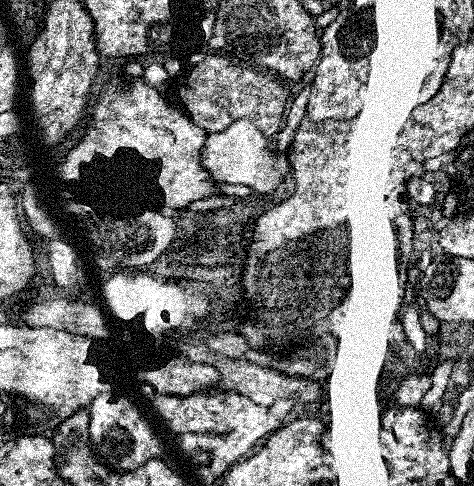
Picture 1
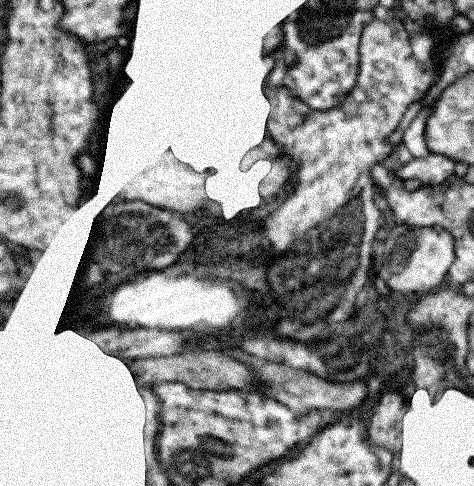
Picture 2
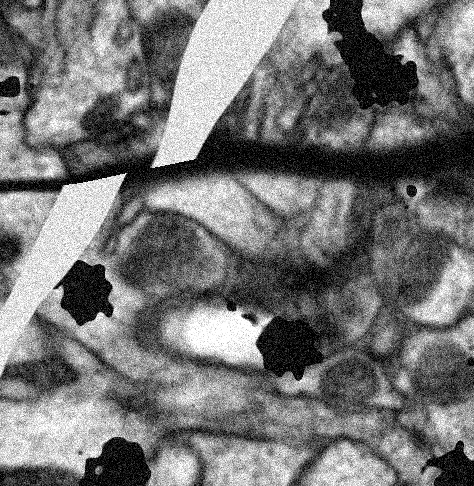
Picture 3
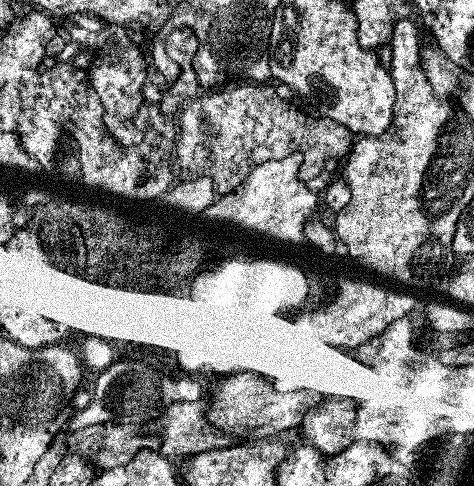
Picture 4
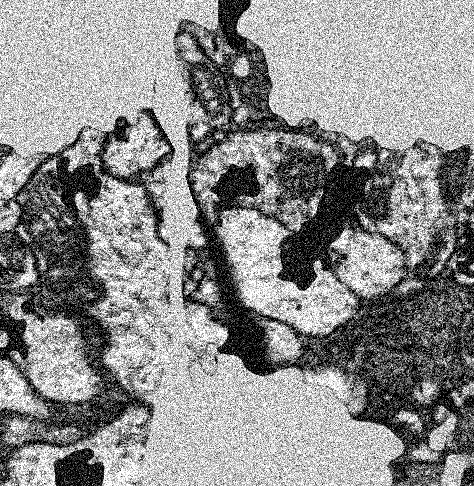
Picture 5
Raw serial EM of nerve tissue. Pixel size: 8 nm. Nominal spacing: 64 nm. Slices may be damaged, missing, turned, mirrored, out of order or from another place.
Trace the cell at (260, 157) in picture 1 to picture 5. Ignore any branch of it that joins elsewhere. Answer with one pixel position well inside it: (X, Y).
(369, 264)

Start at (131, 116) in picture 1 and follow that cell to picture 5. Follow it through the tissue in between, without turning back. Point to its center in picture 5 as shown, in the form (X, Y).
(264, 266)

